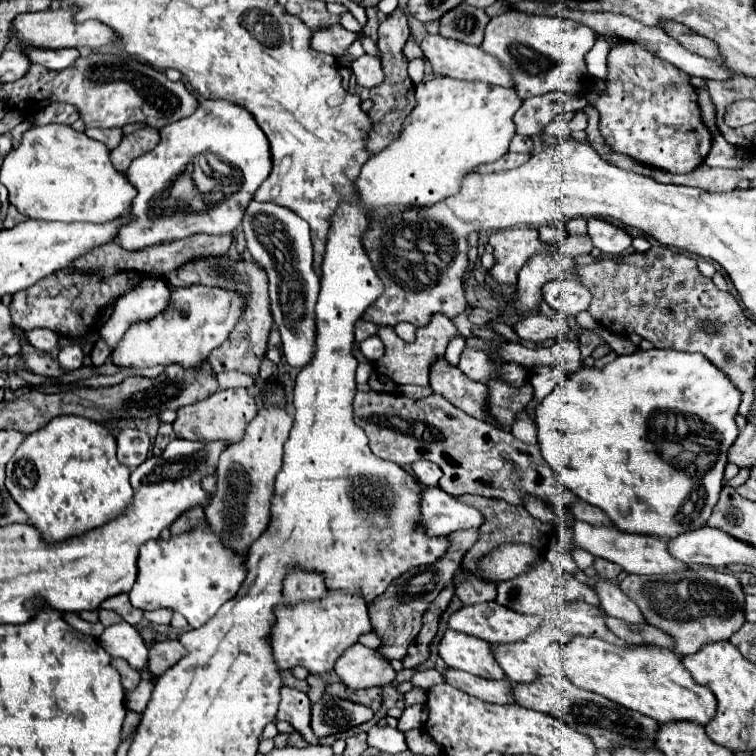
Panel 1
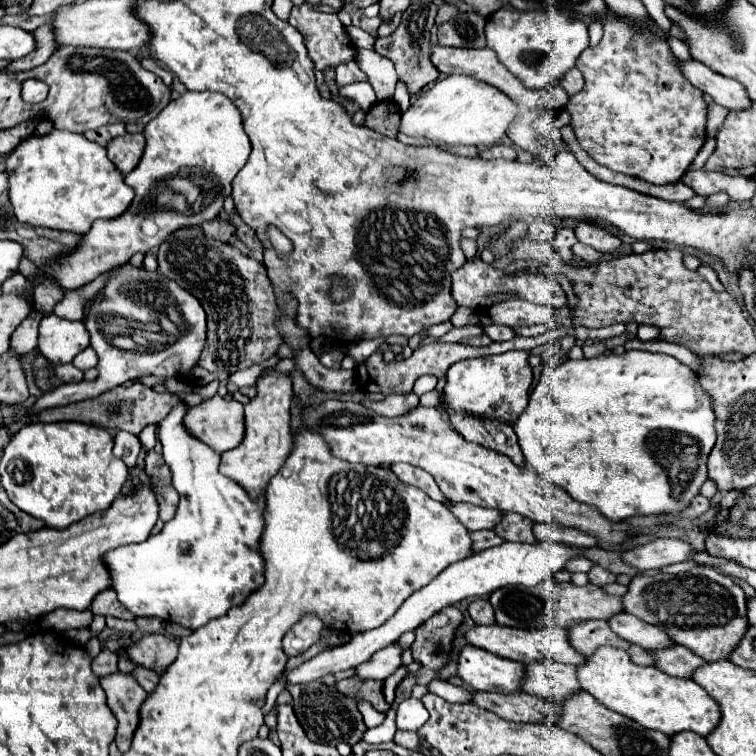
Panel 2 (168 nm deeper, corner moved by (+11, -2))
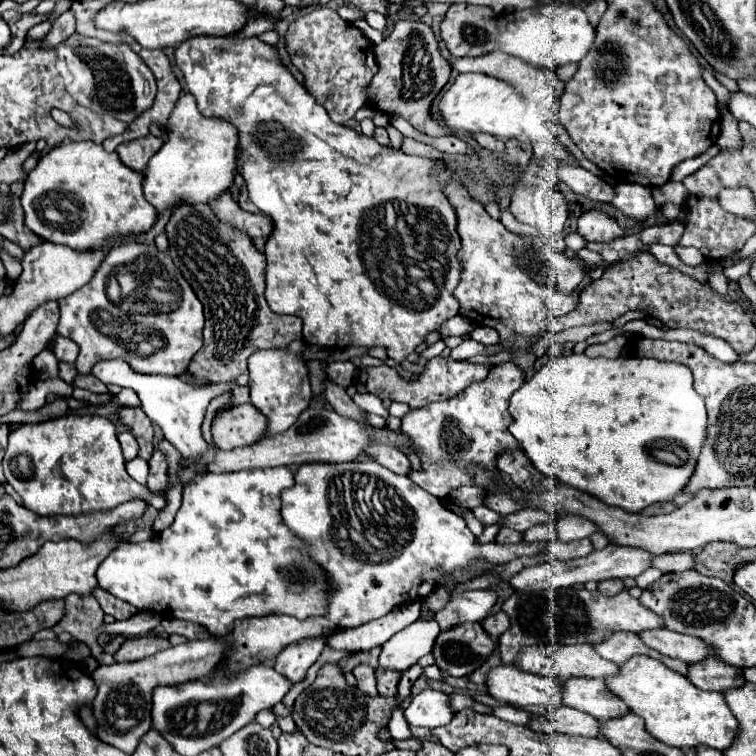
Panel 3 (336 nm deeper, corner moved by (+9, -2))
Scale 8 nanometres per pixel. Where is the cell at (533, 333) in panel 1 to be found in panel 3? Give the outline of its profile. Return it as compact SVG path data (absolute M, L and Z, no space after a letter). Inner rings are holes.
M476 326L476 328L472 330L470 338L476 340L476 342L482 342L484 346L490 346L490 344L496 344L496 342L498 342L498 332L494 332L494 330L488 328L488 326Z

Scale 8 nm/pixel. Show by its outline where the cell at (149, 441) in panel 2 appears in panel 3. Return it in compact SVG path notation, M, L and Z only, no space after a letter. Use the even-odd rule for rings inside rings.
M134 458L126 464L126 470L138 484L146 484L146 478L148 478L148 462L146 460Z

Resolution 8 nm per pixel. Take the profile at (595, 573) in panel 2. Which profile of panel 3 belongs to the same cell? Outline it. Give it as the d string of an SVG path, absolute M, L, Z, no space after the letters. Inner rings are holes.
M604 580L604 582L598 582L598 590L604 596L616 596L618 592L624 590L624 584L622 584L622 580Z

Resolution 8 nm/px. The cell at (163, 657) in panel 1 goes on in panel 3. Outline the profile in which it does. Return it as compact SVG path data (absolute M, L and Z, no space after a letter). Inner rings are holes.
M140 636L140 638L128 638L120 650L114 654L116 662L134 662L148 656L154 656L158 650L170 648L170 642L162 636Z

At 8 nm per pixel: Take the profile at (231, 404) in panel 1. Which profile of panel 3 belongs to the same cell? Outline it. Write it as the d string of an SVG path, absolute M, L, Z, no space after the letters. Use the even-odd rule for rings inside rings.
M242 404L214 416L212 440L218 448L230 450L258 442L266 434L266 416L254 404Z

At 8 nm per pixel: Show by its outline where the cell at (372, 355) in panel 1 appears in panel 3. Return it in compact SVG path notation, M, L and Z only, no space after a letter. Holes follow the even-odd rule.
M330 362L326 366L326 378L342 388L348 388L352 384L354 374L356 374L356 366L352 362Z

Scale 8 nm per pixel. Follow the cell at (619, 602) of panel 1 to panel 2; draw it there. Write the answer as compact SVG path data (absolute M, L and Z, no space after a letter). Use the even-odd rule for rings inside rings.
M628 612L614 614L612 620L608 620L608 624L618 636L622 636L624 640L638 644L646 650L666 648L666 646L674 644L660 628L656 628L644 620L638 620L634 614L628 614Z

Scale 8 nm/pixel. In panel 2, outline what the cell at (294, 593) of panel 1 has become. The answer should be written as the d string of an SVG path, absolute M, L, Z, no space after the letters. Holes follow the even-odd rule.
M314 612L302 614L300 620L284 636L286 656L296 656L296 654L302 654L306 648L310 648L316 642L316 636L320 634L322 628L324 624Z

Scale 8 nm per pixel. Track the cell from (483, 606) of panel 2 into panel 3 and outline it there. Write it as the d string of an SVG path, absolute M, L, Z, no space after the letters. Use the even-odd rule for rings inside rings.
M500 610L500 612L492 614L492 616L488 616L488 618L482 622L482 628L486 630L488 636L500 638L500 636L506 632L506 628L510 628L510 618Z

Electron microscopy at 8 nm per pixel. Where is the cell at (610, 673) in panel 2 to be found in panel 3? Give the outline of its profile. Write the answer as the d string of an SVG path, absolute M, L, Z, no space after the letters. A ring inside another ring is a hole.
M634 656L634 658L630 658L630 662L620 666L620 674L618 676L606 678L606 684L616 696L620 696L628 704L630 712L634 712L634 714L644 718L646 730L656 740L660 740L660 742L664 742L668 746L674 746L674 748L680 748L680 750L696 748L696 746L710 746L710 748L716 748L716 750L724 752L724 750L730 748L730 744L738 736L738 720L730 712L730 708L728 708L728 704L726 704L722 694L702 692L686 676L670 670L668 666L664 666L662 662L658 662L654 658L648 658L648 656Z

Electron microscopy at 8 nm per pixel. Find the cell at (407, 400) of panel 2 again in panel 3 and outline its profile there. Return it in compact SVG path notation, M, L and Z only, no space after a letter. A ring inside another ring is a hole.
M356 394L354 396L354 402L360 406L360 408L364 408L366 412L370 412L370 414L378 414L378 416L384 416L384 418L388 418L388 408L382 404L382 400L378 398L378 396L374 396L374 394Z

